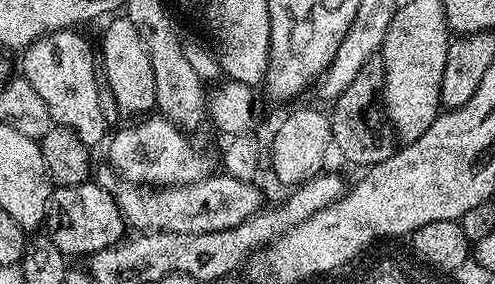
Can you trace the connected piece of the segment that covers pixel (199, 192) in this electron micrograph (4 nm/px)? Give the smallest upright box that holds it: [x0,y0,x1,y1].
[95,164,263,233]

